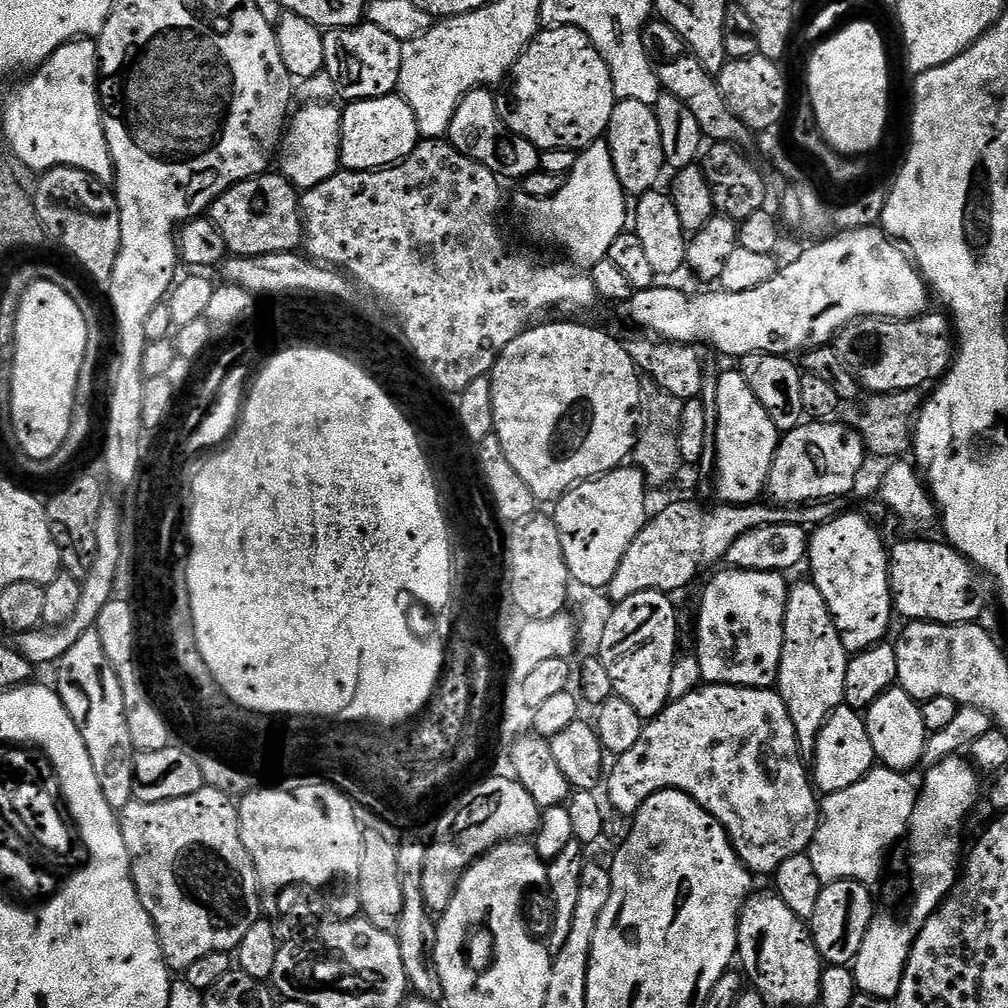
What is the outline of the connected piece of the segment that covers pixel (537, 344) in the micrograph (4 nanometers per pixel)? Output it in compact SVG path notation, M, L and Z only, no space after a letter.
M539 324L514 338L496 357L496 367L490 373L494 435L502 442L510 466L530 486L537 501L555 502L583 480L613 472L635 453L642 376L627 347L610 333L588 324Z

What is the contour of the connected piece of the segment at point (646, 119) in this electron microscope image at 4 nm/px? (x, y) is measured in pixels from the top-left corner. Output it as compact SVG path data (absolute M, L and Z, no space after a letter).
M633 100L617 102L610 114L606 143L614 162L614 174L618 174L618 182L629 197L639 198L659 185L656 183L666 172L666 165L662 154L662 134L658 131L653 105Z

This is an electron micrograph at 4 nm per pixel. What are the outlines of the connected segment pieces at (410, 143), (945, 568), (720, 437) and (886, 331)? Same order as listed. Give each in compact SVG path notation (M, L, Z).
M393 94L369 100L353 100L343 109L340 118L340 168L350 172L375 172L377 168L389 168L406 159L416 149L420 139L414 110L410 110L403 96Z
M932 538L916 539L920 540L904 540L901 544L891 545L888 553L888 577L895 615L905 616L903 619L908 622L929 620L931 624L970 624L979 621L984 604L980 601L981 577L974 565L947 542L939 544L936 540L928 540Z
M740 371L719 373L716 382L714 481L723 503L754 504L765 495L770 466L774 462L780 437L781 433L776 431L774 422L770 422L770 414L762 410L762 402L754 398L754 390L746 386L746 378L742 378Z
M935 310L915 320L882 320L866 316L840 329L834 347L836 359L852 373L861 389L872 394L911 392L923 389L923 384L939 381L952 367L954 332L949 317L939 316Z

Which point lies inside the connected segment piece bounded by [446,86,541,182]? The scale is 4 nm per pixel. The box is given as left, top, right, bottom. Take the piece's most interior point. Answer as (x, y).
(478, 129)

